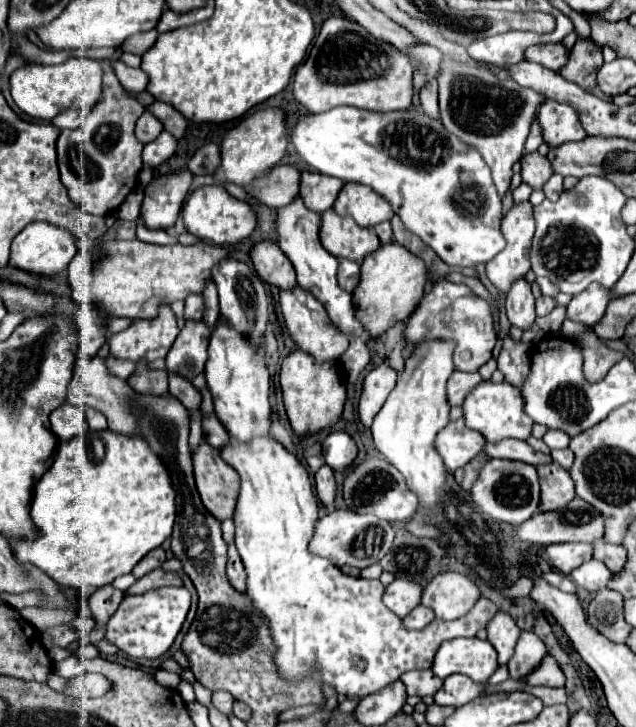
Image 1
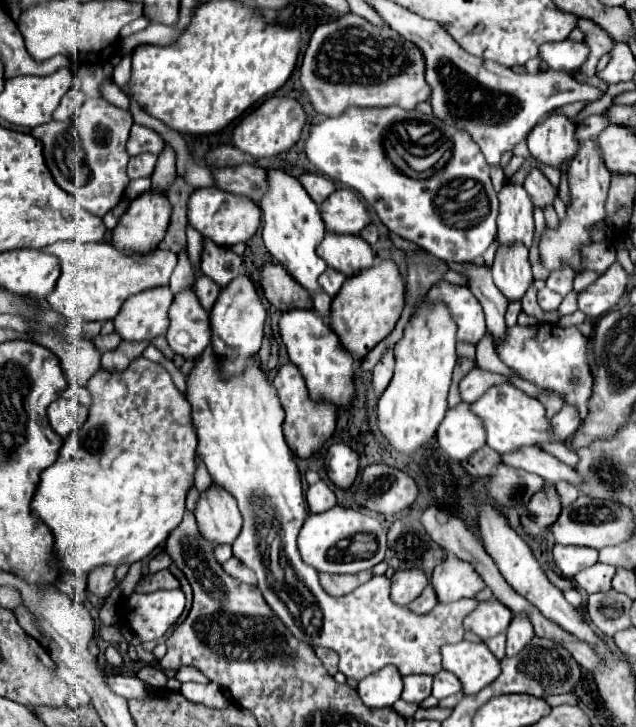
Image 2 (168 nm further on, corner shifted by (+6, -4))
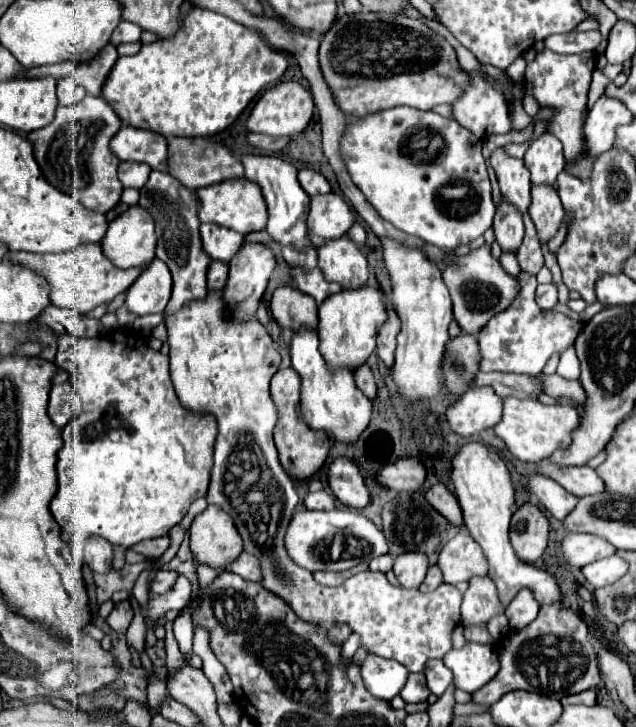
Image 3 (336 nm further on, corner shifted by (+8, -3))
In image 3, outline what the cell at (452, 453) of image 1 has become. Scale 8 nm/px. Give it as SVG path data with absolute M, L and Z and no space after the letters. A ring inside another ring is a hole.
M489 387L469 389L455 405L447 411L447 421L451 429L467 439L477 437L483 429L495 427L501 419L503 399Z

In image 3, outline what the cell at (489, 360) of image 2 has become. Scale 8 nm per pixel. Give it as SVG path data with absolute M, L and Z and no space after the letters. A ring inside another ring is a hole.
M541 373L539 377L542 379L543 392L548 396L553 398L574 397L580 406L584 406L587 395L579 381L566 380L557 373L552 375Z

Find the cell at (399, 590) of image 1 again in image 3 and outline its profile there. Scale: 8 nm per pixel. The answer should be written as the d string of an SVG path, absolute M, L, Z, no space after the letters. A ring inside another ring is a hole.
M403 553L401 557L395 559L393 565L393 573L405 589L419 587L425 579L427 569L429 569L429 559L425 557L425 553Z

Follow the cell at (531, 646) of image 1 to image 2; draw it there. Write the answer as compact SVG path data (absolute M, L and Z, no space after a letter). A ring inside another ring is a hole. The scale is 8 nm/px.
M517 614L513 616L509 628L507 628L507 656L515 656L519 654L519 650L523 650L527 646L527 642L531 642L531 638L535 636L531 622L525 618L525 614Z

